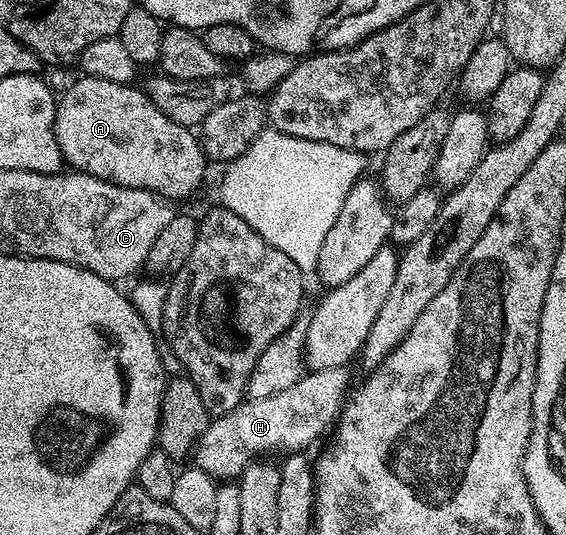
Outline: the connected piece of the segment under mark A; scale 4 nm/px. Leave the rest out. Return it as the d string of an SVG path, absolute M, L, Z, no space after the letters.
M80 76L64 95L61 93L54 124L61 159L67 165L69 162L73 171L98 176L98 180L106 180L115 186L154 190L169 200L186 198L204 182L206 159L199 137L189 127L174 124L170 116L163 114L150 101L143 89L136 88L132 84L123 86L114 80Z

